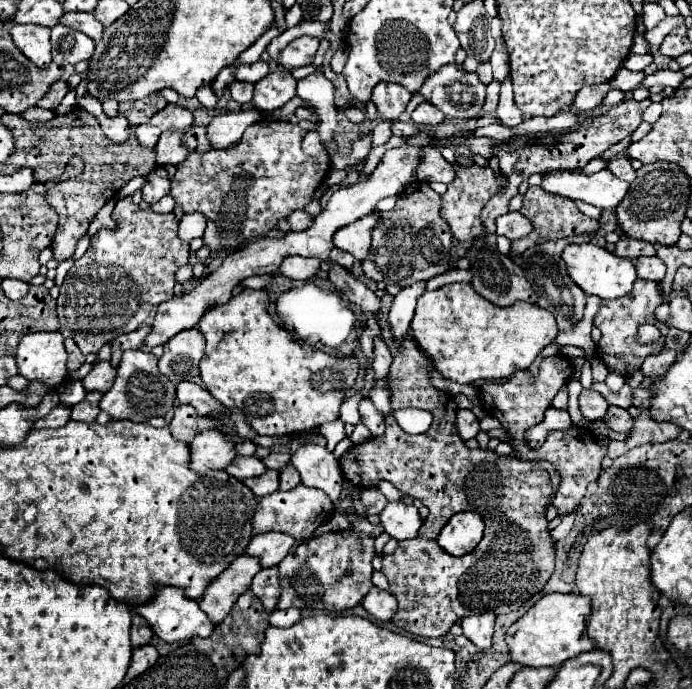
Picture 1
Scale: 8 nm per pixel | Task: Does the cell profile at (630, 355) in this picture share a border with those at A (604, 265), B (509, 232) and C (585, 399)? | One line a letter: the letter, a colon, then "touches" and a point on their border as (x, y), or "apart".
A: touches (621, 295)
B: apart
C: apart

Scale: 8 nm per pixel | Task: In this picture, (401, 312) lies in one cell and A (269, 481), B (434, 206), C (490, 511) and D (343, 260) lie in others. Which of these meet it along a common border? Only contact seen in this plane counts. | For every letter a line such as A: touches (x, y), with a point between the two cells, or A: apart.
A: apart
B: touches (414, 283)
C: touches (400, 344)
D: apart

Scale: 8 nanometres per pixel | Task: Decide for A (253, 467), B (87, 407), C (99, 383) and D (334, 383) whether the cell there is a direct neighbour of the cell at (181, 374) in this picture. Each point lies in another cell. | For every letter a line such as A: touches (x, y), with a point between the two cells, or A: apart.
A: apart
B: apart
C: apart
D: touches (204, 348)

